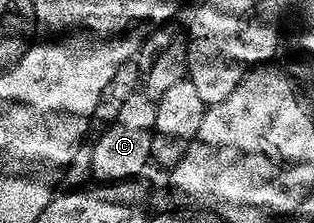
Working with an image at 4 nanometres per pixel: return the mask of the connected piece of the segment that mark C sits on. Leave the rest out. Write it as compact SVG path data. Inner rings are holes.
M132 94L128 97L128 101L124 101L116 121L112 121L112 125L97 132L95 139L98 140L93 141L91 146L91 176L99 184L123 183L125 179L138 179L141 176L140 173L145 169L146 163L151 162L157 108L157 102L149 99L146 94Z

